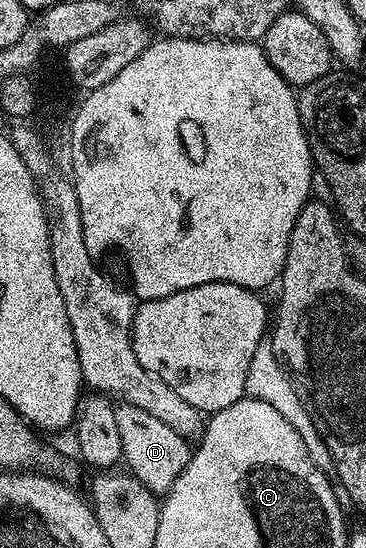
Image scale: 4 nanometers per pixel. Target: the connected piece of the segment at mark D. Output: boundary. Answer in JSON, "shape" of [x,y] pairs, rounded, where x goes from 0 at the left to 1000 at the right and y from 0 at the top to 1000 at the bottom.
{"shape":[[[322,737],[314,739],[311,750],[317,776],[328,781],[333,834],[342,849],[355,849],[347,850],[352,863],[380,872],[421,903],[451,903],[514,847],[525,827],[522,808],[481,788],[470,788],[470,781],[443,777],[437,766],[426,766],[426,759],[404,759],[404,752],[383,745]]]}

